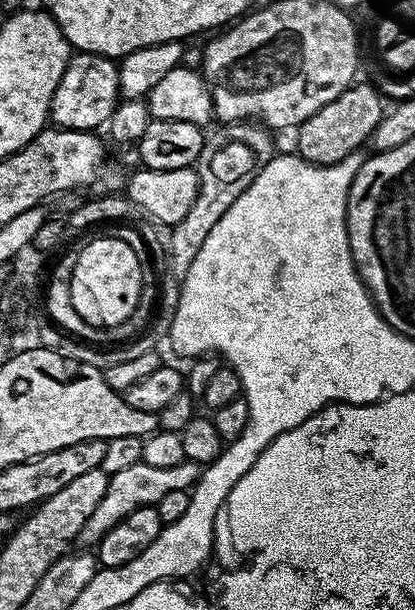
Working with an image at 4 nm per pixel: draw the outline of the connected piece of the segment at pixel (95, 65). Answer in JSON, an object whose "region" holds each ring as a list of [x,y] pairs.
{"region":[[[88,51],[72,54],[65,73],[51,98],[50,122],[55,127],[74,131],[94,132],[110,120],[121,102],[119,94],[119,64],[108,55],[94,55]]]}

